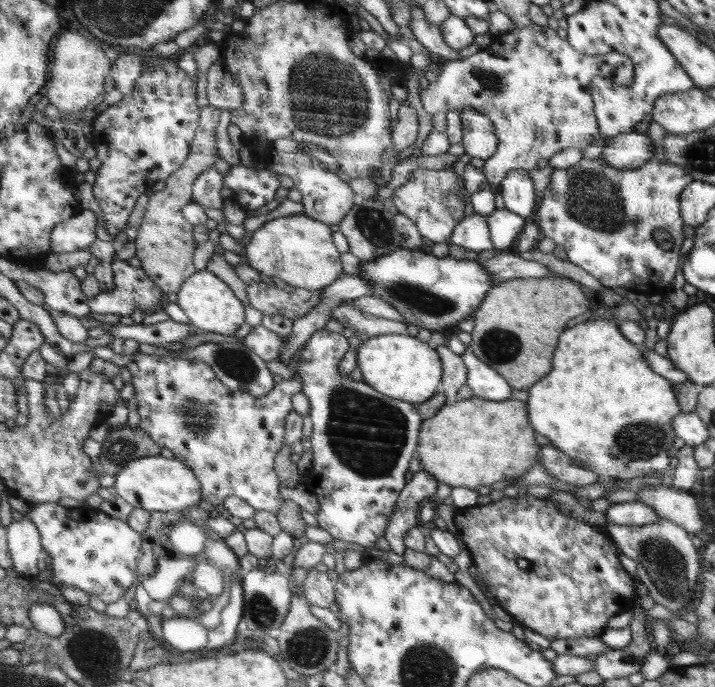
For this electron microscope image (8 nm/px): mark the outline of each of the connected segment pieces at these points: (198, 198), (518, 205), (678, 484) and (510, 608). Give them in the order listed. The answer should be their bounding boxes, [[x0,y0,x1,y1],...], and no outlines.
[[192,167,224,208],[498,169,536,217],[670,445,699,491],[454,494,634,642]]

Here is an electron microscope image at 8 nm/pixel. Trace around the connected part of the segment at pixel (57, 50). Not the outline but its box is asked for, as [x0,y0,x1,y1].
[44,30,113,112]

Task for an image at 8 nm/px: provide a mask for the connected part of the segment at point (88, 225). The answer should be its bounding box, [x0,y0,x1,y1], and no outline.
[51,209,97,252]

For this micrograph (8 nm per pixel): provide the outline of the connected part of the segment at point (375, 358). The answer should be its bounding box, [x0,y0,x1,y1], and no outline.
[356,334,442,406]

